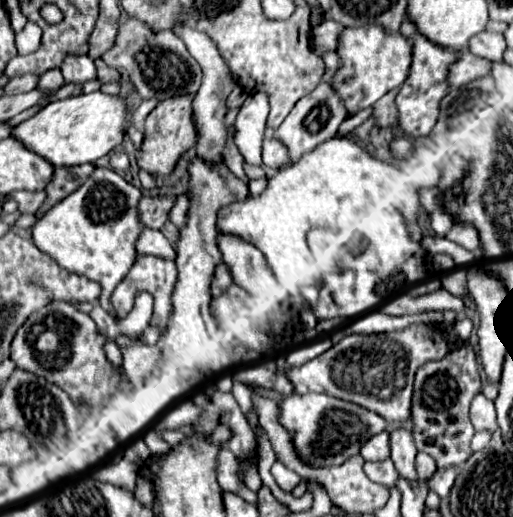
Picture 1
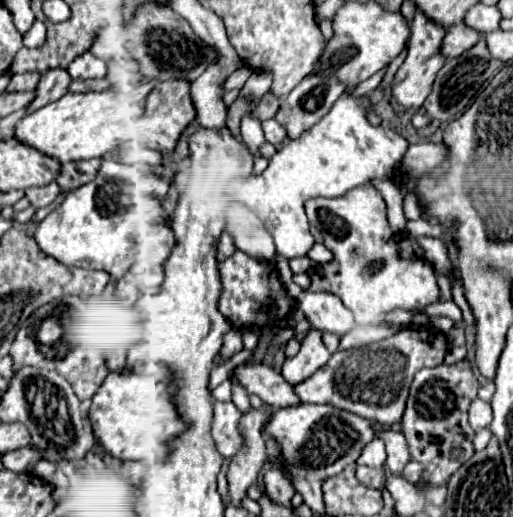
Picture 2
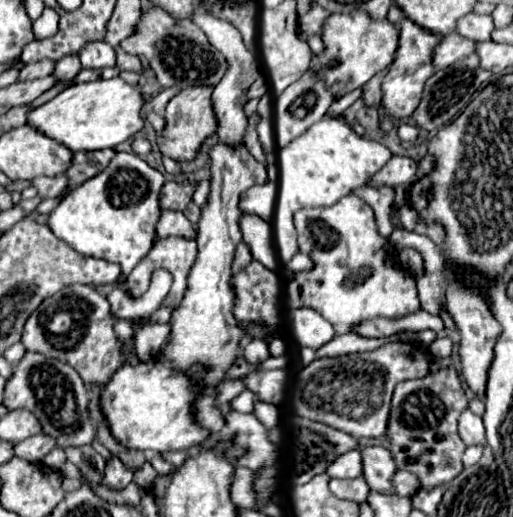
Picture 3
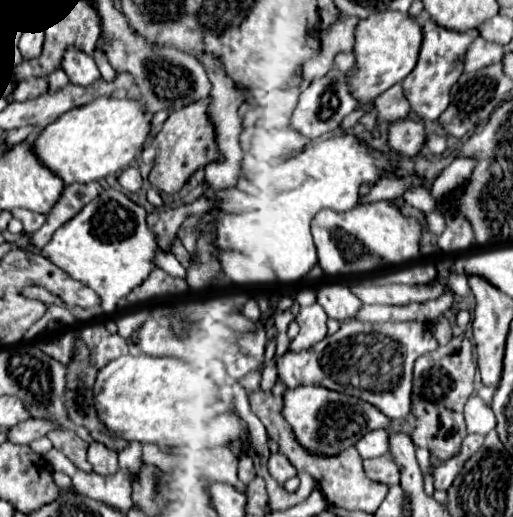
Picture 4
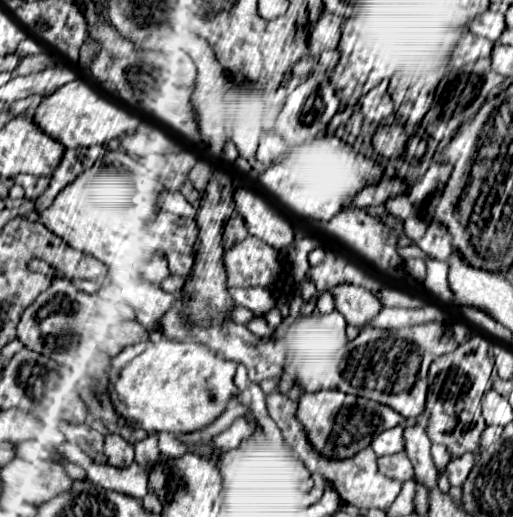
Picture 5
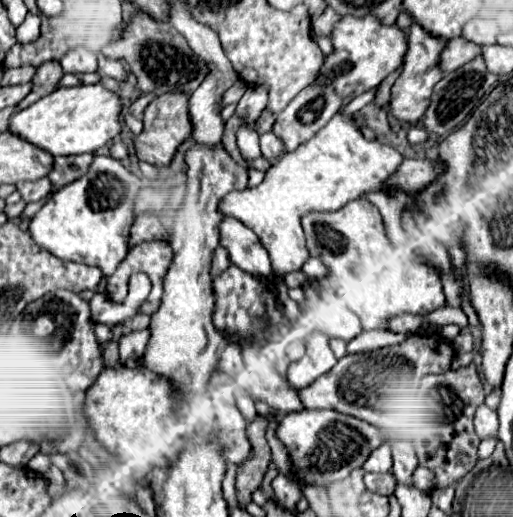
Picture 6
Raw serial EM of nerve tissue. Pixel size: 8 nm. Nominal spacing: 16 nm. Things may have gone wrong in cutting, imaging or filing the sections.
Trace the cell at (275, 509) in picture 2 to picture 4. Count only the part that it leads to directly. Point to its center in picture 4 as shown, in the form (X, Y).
(257, 495)

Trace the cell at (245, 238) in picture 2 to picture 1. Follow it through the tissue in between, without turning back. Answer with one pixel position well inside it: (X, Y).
(249, 268)

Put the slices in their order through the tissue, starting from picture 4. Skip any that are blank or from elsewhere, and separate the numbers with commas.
4, 5, 1, 3, 6, 2

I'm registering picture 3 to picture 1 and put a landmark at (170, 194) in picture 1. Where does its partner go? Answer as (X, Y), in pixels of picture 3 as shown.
(193, 179)

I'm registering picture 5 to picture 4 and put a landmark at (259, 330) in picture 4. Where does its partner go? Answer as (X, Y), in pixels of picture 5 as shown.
(280, 336)

